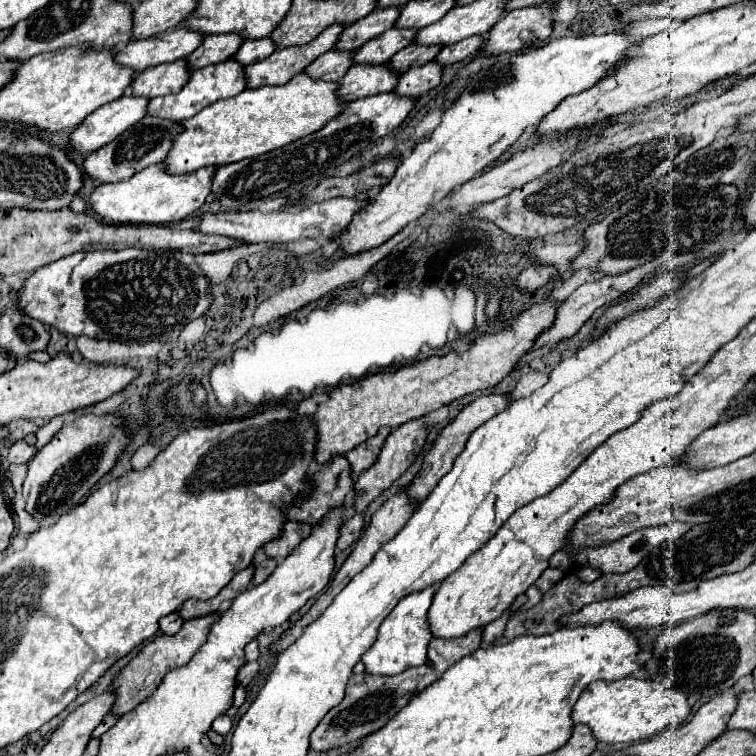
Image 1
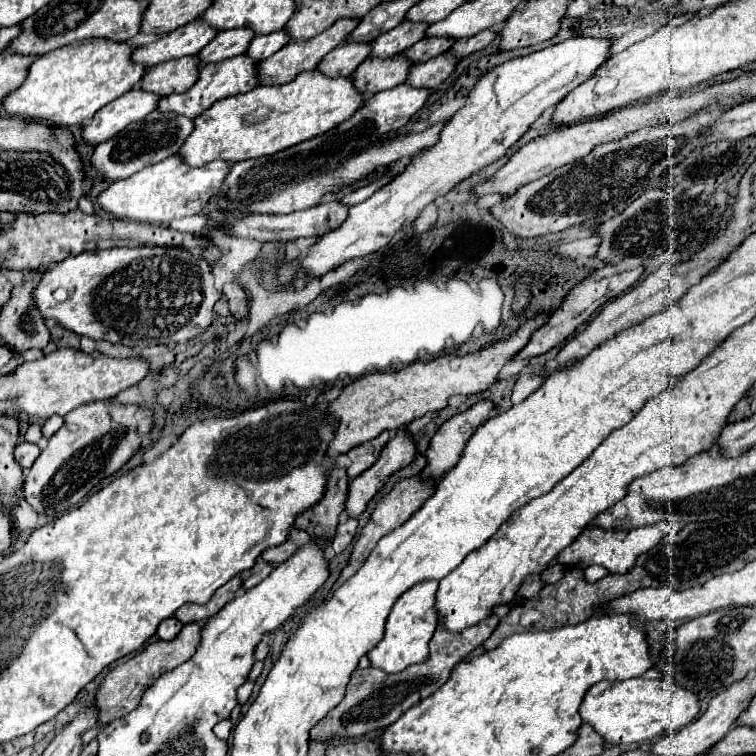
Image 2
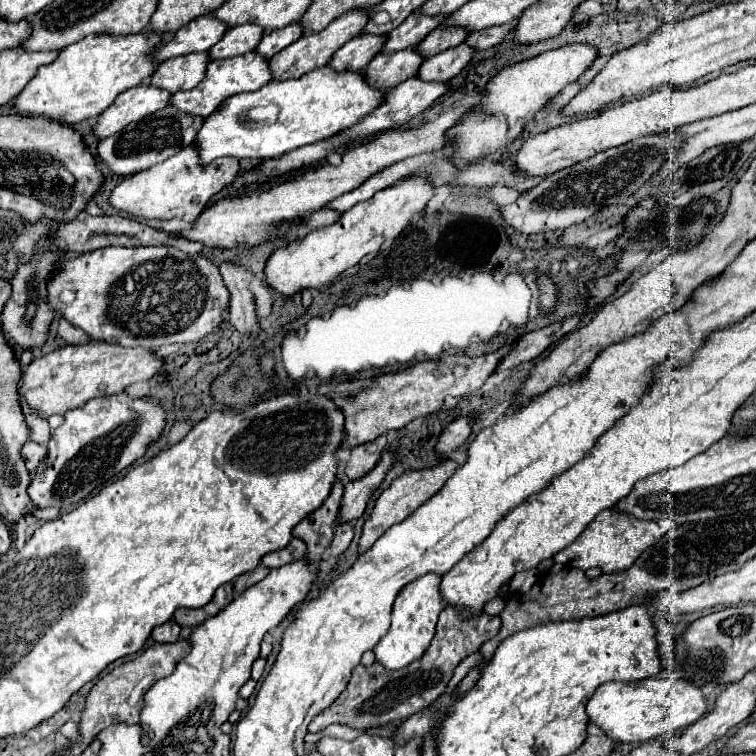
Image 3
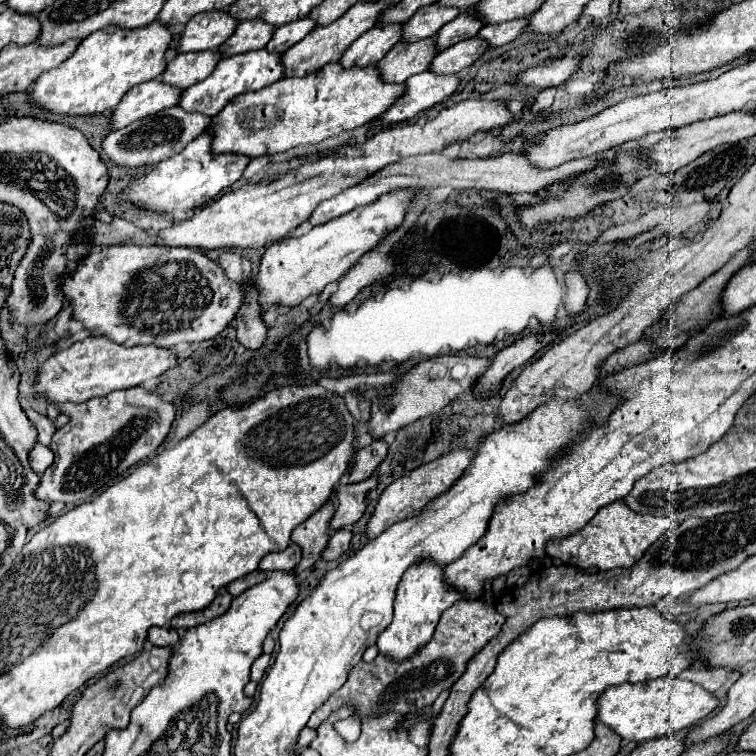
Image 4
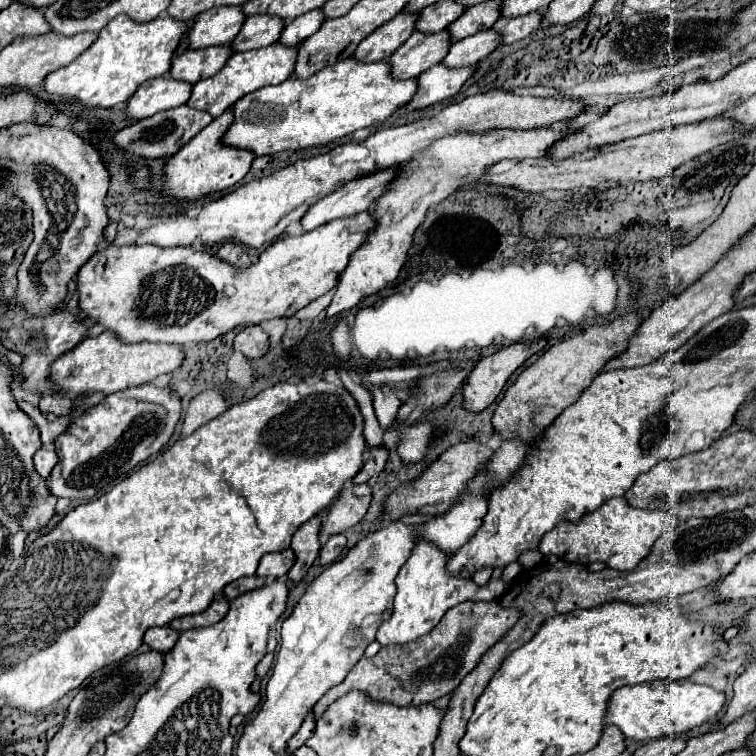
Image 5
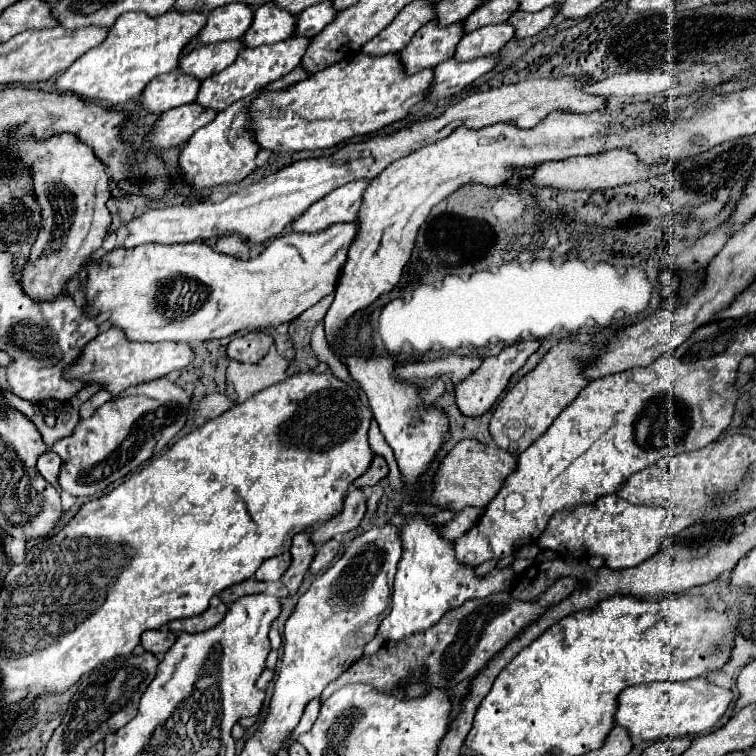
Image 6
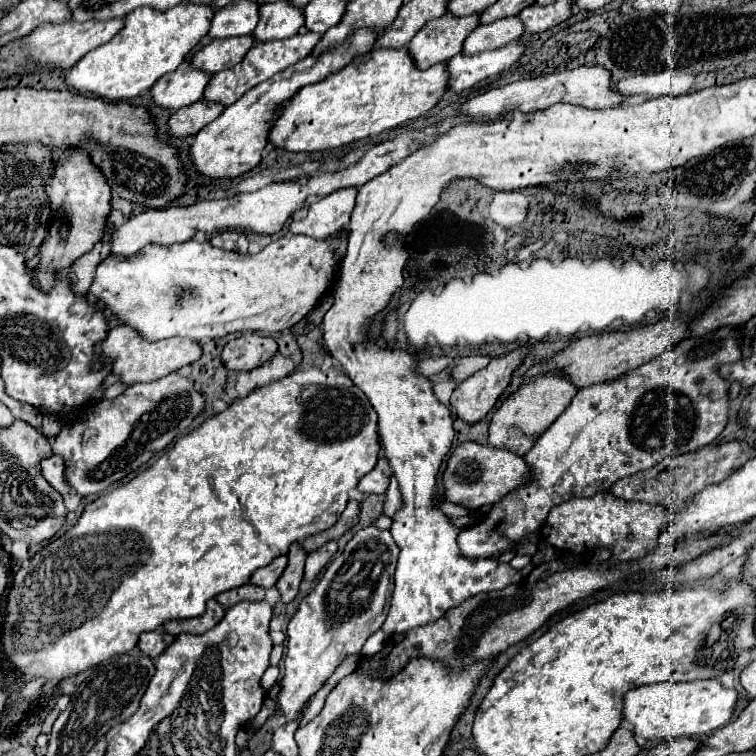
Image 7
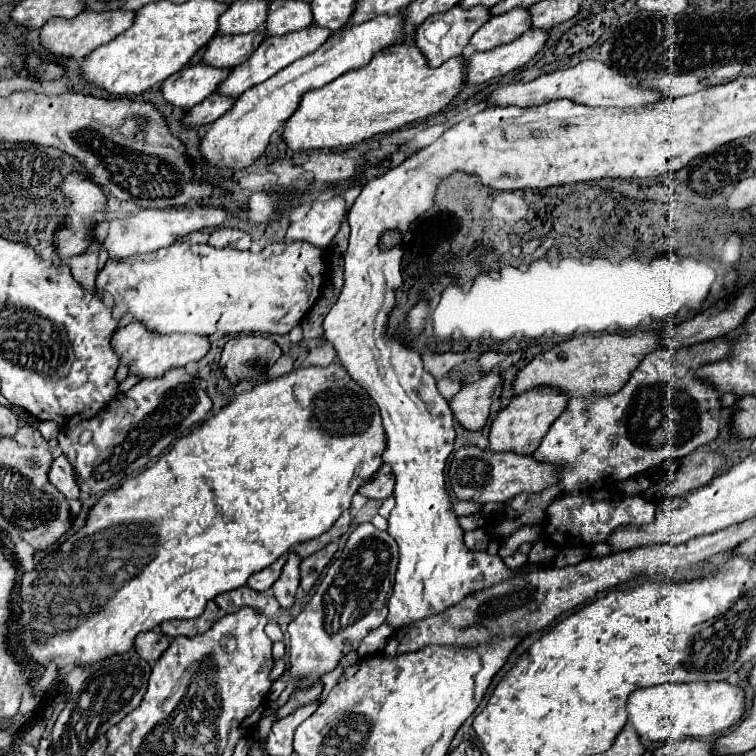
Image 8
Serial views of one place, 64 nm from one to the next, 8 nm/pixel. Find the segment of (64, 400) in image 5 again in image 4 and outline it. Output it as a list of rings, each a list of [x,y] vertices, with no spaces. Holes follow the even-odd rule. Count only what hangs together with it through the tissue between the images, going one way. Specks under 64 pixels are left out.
[[[142,388],[110,392],[104,398],[92,398],[84,404],[67,402],[60,404],[58,409],[61,414],[70,416],[70,420],[52,436],[50,450],[54,452],[54,462],[40,474],[40,484],[34,496],[48,504],[64,502],[66,506],[90,500],[130,466],[154,454],[160,442],[168,436],[176,414],[172,402],[164,402],[158,394]]]

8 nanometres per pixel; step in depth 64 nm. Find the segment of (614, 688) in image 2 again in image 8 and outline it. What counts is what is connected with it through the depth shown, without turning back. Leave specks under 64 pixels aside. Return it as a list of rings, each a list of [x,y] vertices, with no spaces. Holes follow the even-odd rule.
[[[727,681],[690,682],[690,684],[660,684],[638,688],[626,704],[628,722],[640,738],[682,740],[682,738],[708,738],[718,736],[732,728],[744,712],[744,692],[740,686],[730,686]]]

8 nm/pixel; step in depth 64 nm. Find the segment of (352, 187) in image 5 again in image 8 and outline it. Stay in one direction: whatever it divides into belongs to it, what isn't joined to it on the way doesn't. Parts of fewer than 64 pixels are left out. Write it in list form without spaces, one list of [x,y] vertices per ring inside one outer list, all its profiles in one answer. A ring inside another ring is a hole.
[[[332,196],[330,200],[316,200],[304,220],[290,224],[286,240],[306,240],[318,248],[328,248],[340,224],[346,220],[348,202],[344,196]]]

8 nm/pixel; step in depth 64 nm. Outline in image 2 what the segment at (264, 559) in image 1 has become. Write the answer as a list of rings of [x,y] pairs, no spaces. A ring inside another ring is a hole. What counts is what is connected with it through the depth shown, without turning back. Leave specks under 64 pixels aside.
[[[260,556],[260,560],[256,560],[256,564],[246,572],[246,576],[244,576],[244,584],[242,584],[242,590],[248,590],[248,588],[260,584],[260,582],[262,582],[272,570],[274,570],[274,566],[268,564],[268,562]]]

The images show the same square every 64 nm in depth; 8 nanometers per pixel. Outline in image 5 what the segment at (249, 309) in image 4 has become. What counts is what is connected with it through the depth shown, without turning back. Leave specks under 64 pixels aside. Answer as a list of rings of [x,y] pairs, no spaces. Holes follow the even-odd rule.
[[[260,324],[244,326],[234,338],[234,350],[242,352],[248,358],[264,356],[268,350],[268,334],[262,330]]]

